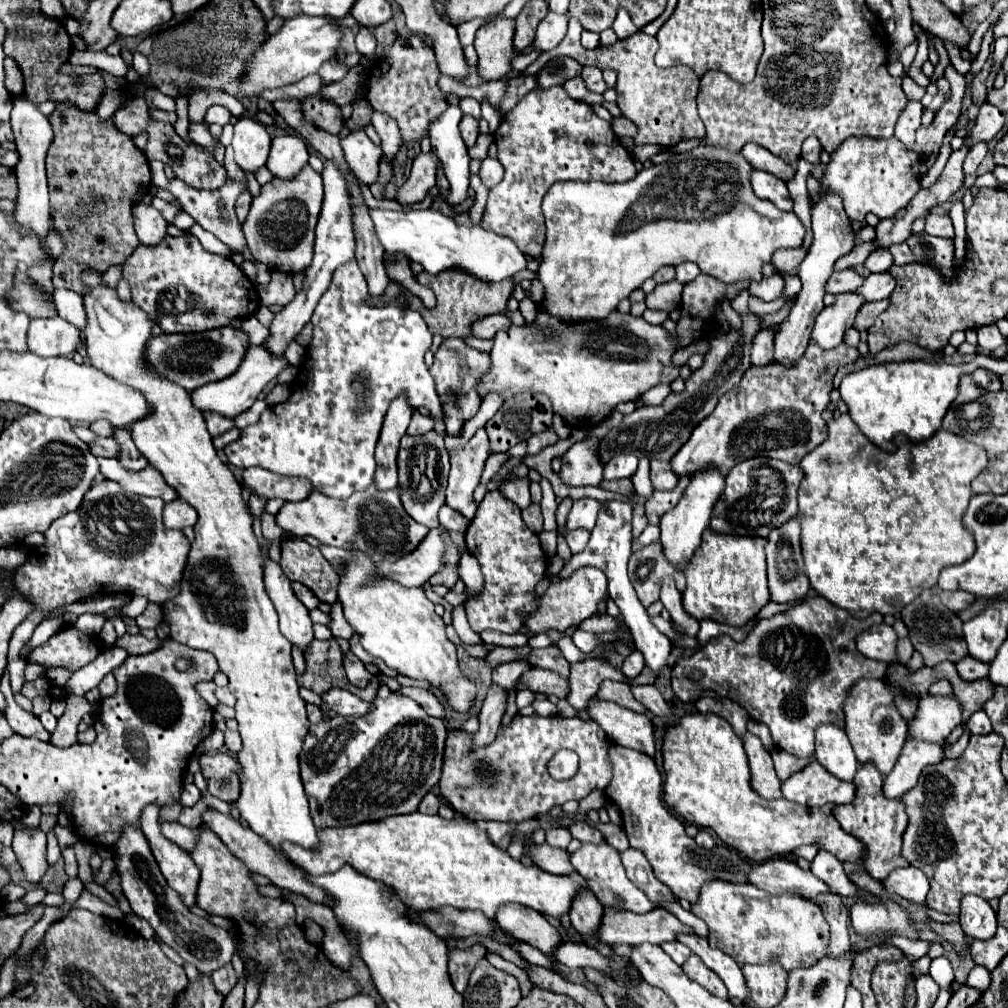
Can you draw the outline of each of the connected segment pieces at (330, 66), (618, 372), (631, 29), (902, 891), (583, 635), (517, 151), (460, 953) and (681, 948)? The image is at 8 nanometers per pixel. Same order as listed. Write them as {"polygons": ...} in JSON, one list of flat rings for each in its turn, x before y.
{"polygons":[[[328,61,328,63,324,63,324,67,318,71,318,75,324,79,324,83,334,83,334,81,338,81,338,79,342,79,344,75,346,75,346,67,344,65,340,65,338,61]],[[614,309,606,319,600,319,600,321,578,321,578,323,572,323,572,321,564,321,560,317,552,317,548,315,548,311,538,311,536,313,536,319,532,323,524,323,522,327,516,327,512,325,508,331,500,331,496,333,494,337,494,347,490,351,490,359,492,359,492,365,490,365,490,371,484,373,484,377,480,377,480,381,476,383,476,391,480,393,480,397,484,399,488,393,498,393,502,395,504,399,506,397,512,397,516,393,542,393,546,395,552,405,554,405,554,413,558,413,566,425,570,425,572,429,582,429,582,431,590,431,592,427,596,427,600,421,604,421,618,403,626,403,626,401,638,401,650,387,658,385,658,383,672,383,676,377,678,377,678,367,672,365,670,357,672,353,676,351,676,345,672,343,670,339,670,333,666,333,666,329,662,325,650,325,648,321,644,321,644,317,634,317,632,313,620,313,618,309]],[[623,8,618,10,612,28,620,40,628,39,630,35,634,35,634,33,638,31,638,29,632,25,632,21,630,21,630,15,628,15]],[[908,865,902,869,894,869,894,873,888,875,888,879,884,881,884,887,908,901,914,903,924,903,926,893,928,893,928,879,924,877,924,873,920,873,920,869]],[[578,629,573,635,572,639,574,644,582,651,589,652,602,645,602,642,598,639,594,633,588,633]],[[564,87,554,89,534,89,530,91,500,123,494,133,494,141,498,147,498,161,504,167,504,179,490,189,488,203,482,217,482,227,494,231,502,237,510,237,516,247,530,257,540,257,544,249,544,215,542,215,542,199,552,183,556,181,604,181,604,183,626,183,636,175,632,155,620,145,612,127,602,121,590,105,582,101,572,101]],[[474,945,468,949,450,949,448,951,448,967,450,979,458,993,464,993,468,987,468,977,480,959,486,957,486,949,482,945]],[[676,941,676,943,664,943,664,945,660,945,660,947,662,947,678,965,682,965,682,963,690,957,690,953,692,953,686,945,682,945,682,943,678,943,678,941]]]}

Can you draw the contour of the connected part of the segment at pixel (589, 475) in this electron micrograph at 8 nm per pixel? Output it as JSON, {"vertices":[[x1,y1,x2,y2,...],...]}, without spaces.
{"vertices":[[586,435,584,441,572,445,566,451,566,461,562,465,560,479,570,487,600,485,602,463,598,459,598,439]]}

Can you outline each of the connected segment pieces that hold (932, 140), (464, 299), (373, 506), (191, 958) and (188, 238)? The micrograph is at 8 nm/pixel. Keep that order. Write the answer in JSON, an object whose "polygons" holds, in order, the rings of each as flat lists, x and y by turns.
{"polygons":[[[952,65,946,67,944,77,950,83,952,95,946,99,946,103,938,109,936,119,928,127,920,127,916,131,916,141,912,149,906,149,906,145,900,145,896,137,892,139,862,139,862,137,848,137,834,153,830,163,826,165,824,177,820,181,822,191,836,191,844,197,844,209,850,219,864,221,868,213,874,213,878,219,888,219,896,215,908,201,920,191,920,179,926,175,926,171,934,163,924,163,928,159,938,157,940,145,944,135,956,125,962,109,964,89,966,81]],[[448,269,448,271,442,271,438,275,430,275,426,271,422,271,420,275,416,275,416,281,430,287,436,295,436,307,428,309,426,305,422,305,422,301,412,295,408,289,396,285,394,281,388,283,388,289,384,291,382,295,382,301,384,303,392,303,394,297,404,297,404,301,408,303,408,307,416,309,424,321,428,323,428,329,432,333,438,333,442,337,468,337,470,335,470,325,486,315,492,315,492,313,502,313,506,311,506,301,510,299,512,291,514,291,514,281,512,279,506,279,506,281,500,281,500,283,486,283,486,281,480,281,476,277,472,277,470,273,462,271,462,269]],[[374,485,368,487,366,491,354,493,348,499,332,499,322,495,320,491,312,491,310,497,304,501,286,503,278,511,276,521,284,531,290,531,294,535,298,531,298,537,312,535,320,543,336,547,346,547,348,543,352,543,356,549,366,551,374,561,392,561,392,563,412,553,430,531,428,527,408,517,400,501,400,487,380,491]],[[126,827,114,849,120,855,120,865,118,865,120,881,122,881,124,895,130,901,132,911,136,915,144,917,166,945,170,945,174,951,178,951,184,961,196,965,198,971,208,973,208,975,232,959,234,941,230,939,228,931,194,915,180,901,180,897,176,897,176,891,168,889,168,883,164,881,164,875,160,873,158,863,152,855,150,845,142,831,138,831,136,827,130,827,130,829]],[[166,235,158,245,138,245,126,259,122,275,132,289,132,301,152,315,164,333,198,333,228,325,230,317,250,317,260,299,256,285,228,257,208,253,194,235]]]}

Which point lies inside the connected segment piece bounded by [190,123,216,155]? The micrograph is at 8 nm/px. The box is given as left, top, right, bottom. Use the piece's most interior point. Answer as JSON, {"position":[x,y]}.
{"position":[200,134]}

